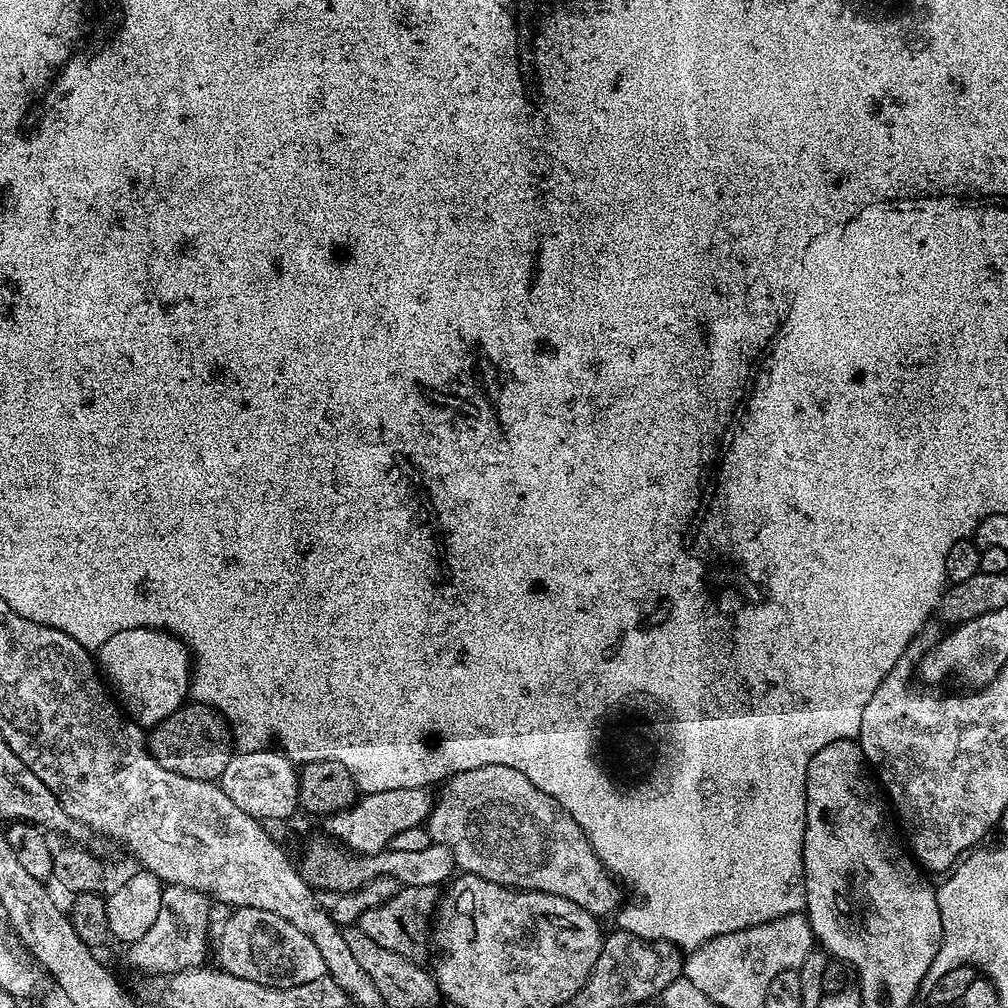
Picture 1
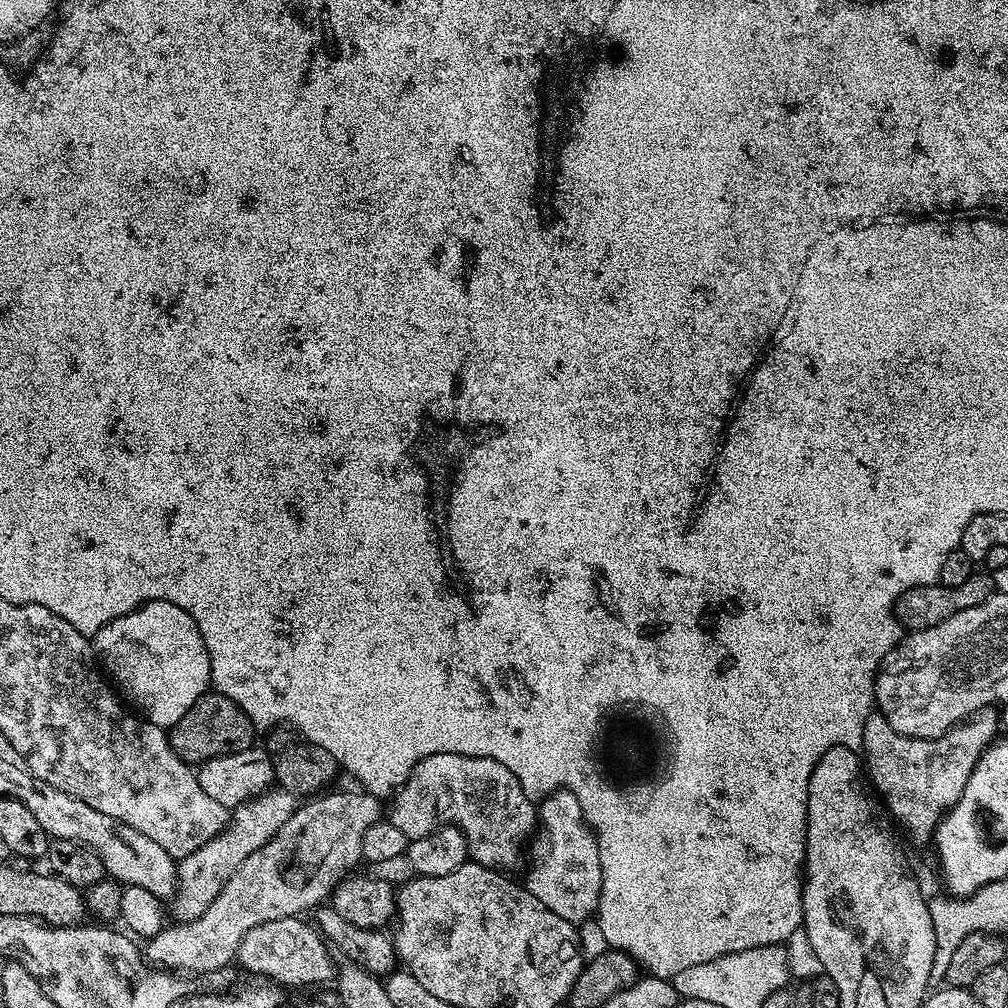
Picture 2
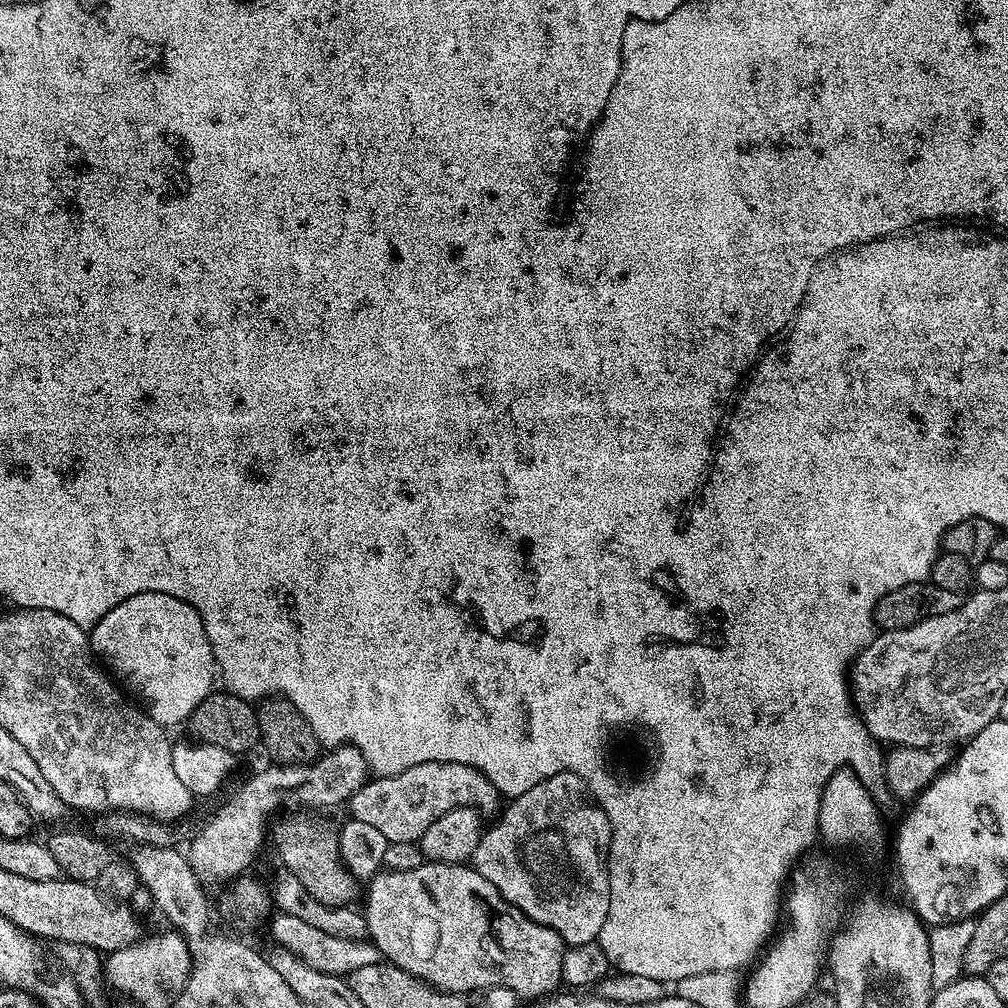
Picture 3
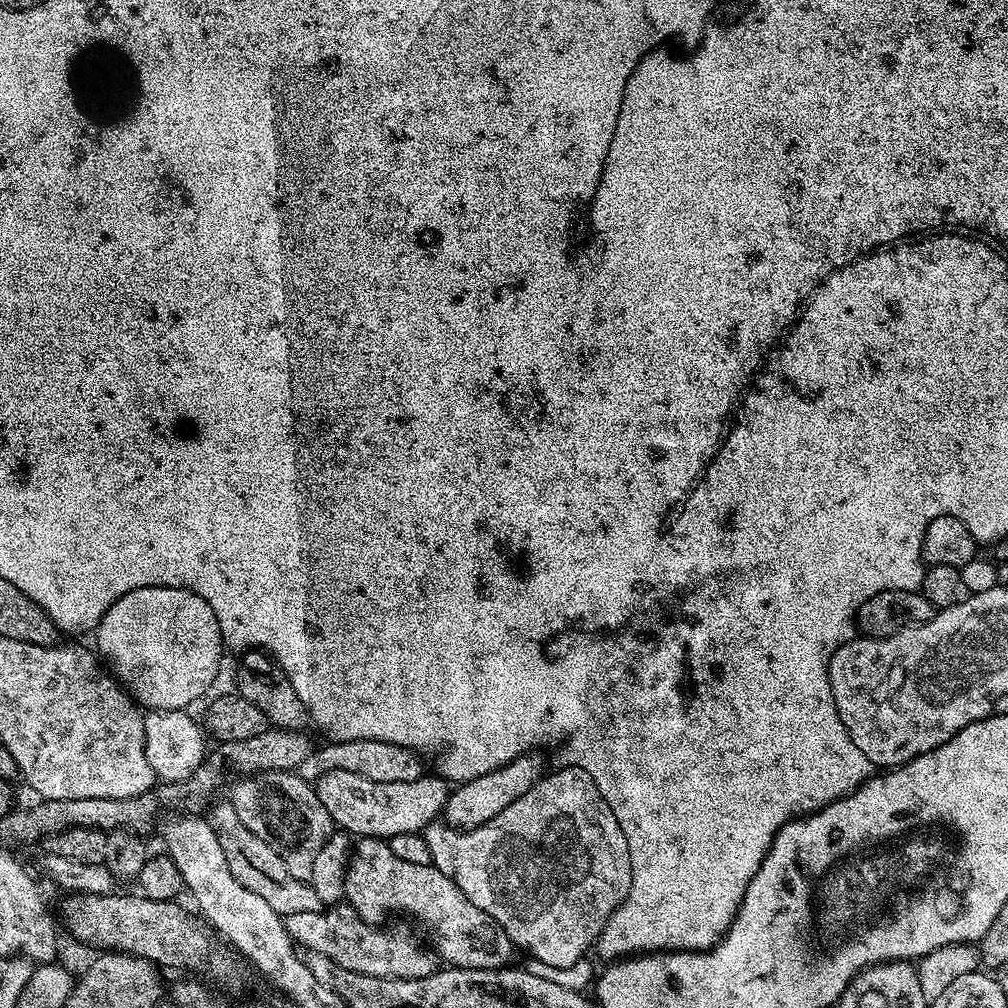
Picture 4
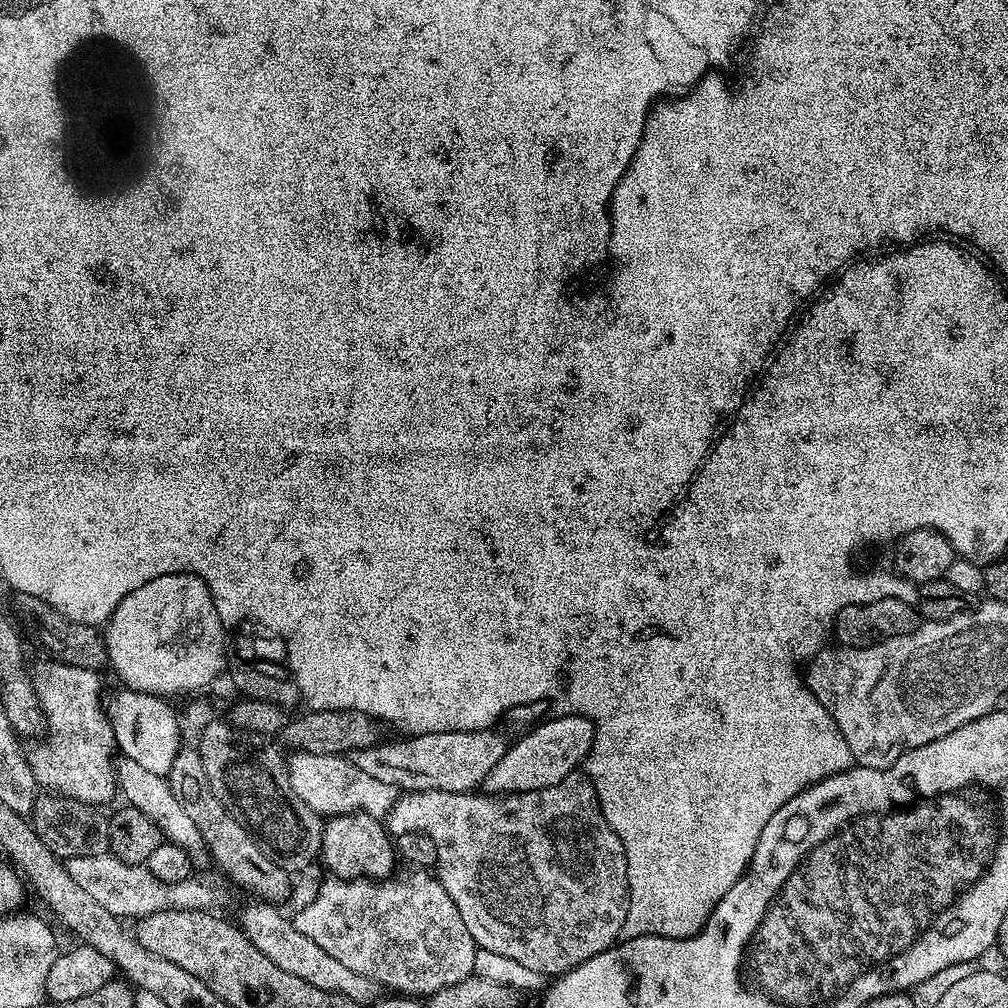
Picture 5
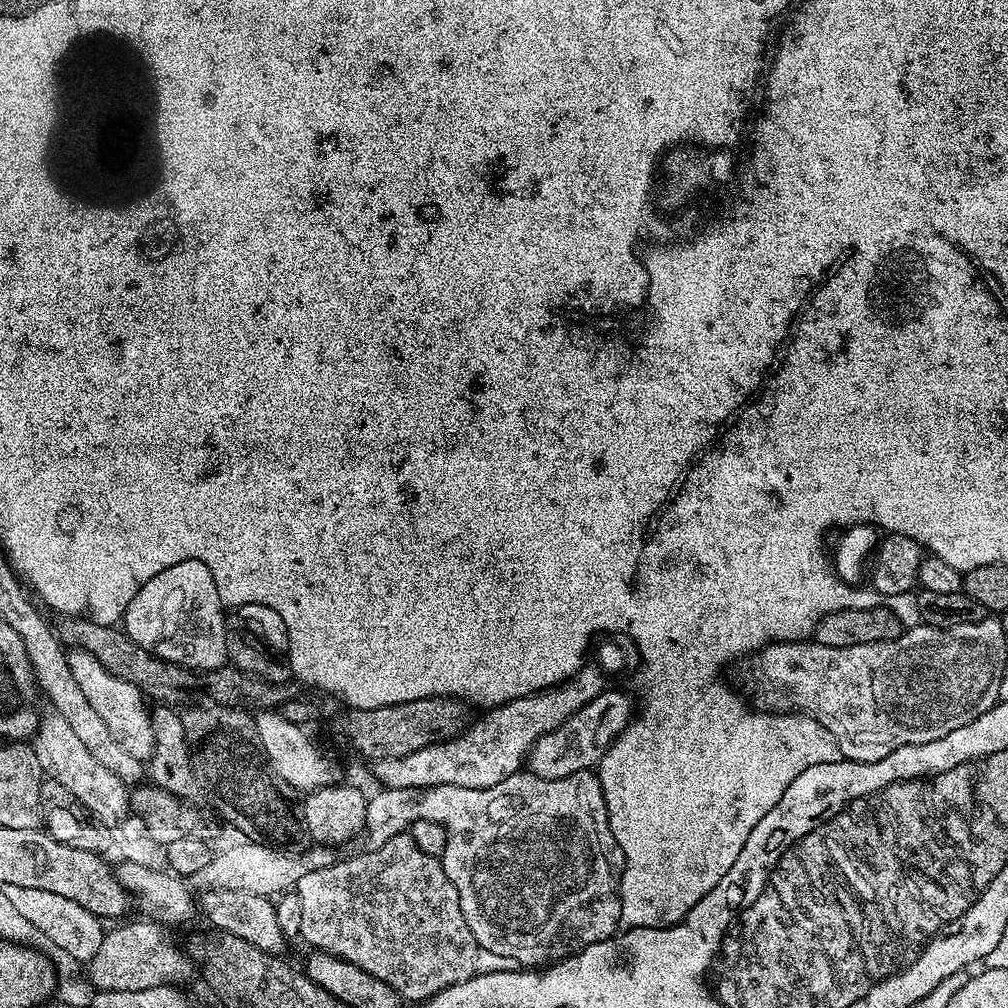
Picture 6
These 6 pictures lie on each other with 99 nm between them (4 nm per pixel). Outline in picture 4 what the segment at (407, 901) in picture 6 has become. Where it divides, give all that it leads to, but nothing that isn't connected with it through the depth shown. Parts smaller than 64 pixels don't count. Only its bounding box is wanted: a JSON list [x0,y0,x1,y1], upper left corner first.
[283,902,438,978]

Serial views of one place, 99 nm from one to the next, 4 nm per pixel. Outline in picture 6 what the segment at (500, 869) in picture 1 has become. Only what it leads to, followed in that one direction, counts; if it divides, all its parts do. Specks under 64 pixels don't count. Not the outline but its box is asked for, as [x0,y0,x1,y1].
[254,710,341,794]

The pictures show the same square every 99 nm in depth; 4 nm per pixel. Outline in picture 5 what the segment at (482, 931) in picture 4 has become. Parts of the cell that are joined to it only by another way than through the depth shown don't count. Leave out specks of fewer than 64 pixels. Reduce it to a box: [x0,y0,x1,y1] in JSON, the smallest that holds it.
[320,812,394,880]

